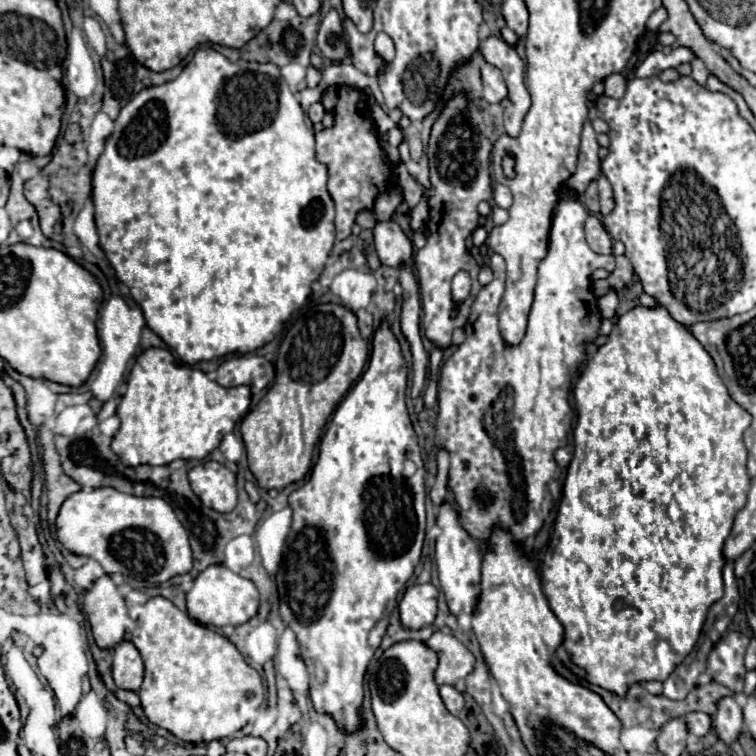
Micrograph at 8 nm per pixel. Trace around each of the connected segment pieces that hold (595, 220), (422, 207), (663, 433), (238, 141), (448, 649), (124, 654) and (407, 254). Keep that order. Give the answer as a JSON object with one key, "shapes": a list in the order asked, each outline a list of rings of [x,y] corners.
{"shapes":[[[[590,214],[586,220],[586,242],[598,254],[612,254],[612,240],[598,216]]],[[[424,194],[424,196],[422,196],[422,200],[420,200],[420,204],[418,204],[418,206],[414,206],[414,208],[412,208],[412,214],[410,214],[410,218],[412,218],[412,222],[410,222],[412,230],[418,230],[418,228],[422,228],[422,226],[424,226],[424,222],[428,220],[428,212],[430,212],[428,196]]],[[[640,304],[618,318],[608,342],[584,362],[584,370],[574,386],[574,402],[578,412],[578,422],[574,426],[574,458],[568,466],[564,494],[554,524],[558,544],[552,550],[550,560],[542,562],[542,590],[552,612],[564,626],[562,648],[568,650],[572,660],[586,670],[588,682],[624,696],[628,686],[634,682],[664,682],[670,676],[670,672],[694,648],[710,606],[720,600],[720,594],[724,594],[724,542],[734,526],[734,516],[746,504],[746,494],[750,488],[742,434],[750,426],[752,416],[738,402],[732,402],[728,388],[716,370],[716,362],[712,362],[712,356],[704,350],[704,346],[700,346],[700,342],[696,342],[690,326],[676,322],[660,304],[654,308]]],[[[200,48],[178,78],[144,88],[120,110],[114,132],[108,136],[106,148],[94,168],[92,202],[100,246],[116,270],[118,280],[130,288],[132,298],[140,304],[148,328],[154,330],[184,364],[198,364],[226,354],[254,352],[268,344],[282,330],[290,314],[306,302],[312,282],[318,280],[324,270],[324,262],[334,246],[334,202],[326,182],[328,168],[316,160],[314,132],[306,126],[304,110],[280,76],[278,66],[272,62],[236,64],[214,48]]],[[[434,632],[426,640],[426,644],[432,650],[436,650],[440,660],[434,676],[436,682],[440,676],[440,684],[456,684],[460,678],[466,678],[474,670],[474,664],[476,664],[474,654],[452,634]]],[[[120,642],[114,652],[114,666],[112,666],[114,682],[118,688],[138,692],[142,686],[144,676],[144,660],[132,642]]],[[[378,222],[374,228],[374,246],[380,262],[390,268],[400,268],[412,262],[414,246],[398,222]]]]}

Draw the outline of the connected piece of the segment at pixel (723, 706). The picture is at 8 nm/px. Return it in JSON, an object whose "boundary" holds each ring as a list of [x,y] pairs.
{"boundary":[[[726,696],[718,702],[718,714],[714,718],[714,726],[718,736],[726,742],[726,744],[734,744],[736,738],[742,732],[742,708],[736,700],[732,700],[732,696]]]}

